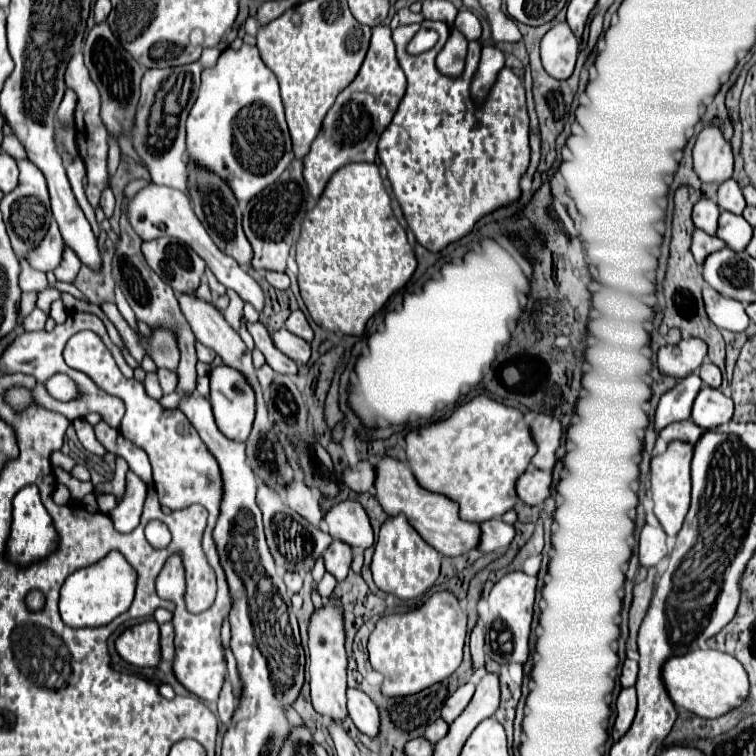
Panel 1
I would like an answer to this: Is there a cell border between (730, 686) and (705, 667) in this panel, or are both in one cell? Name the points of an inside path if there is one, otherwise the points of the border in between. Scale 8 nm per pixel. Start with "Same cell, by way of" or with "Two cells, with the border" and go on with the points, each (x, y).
Same cell, by way of (716, 679)

